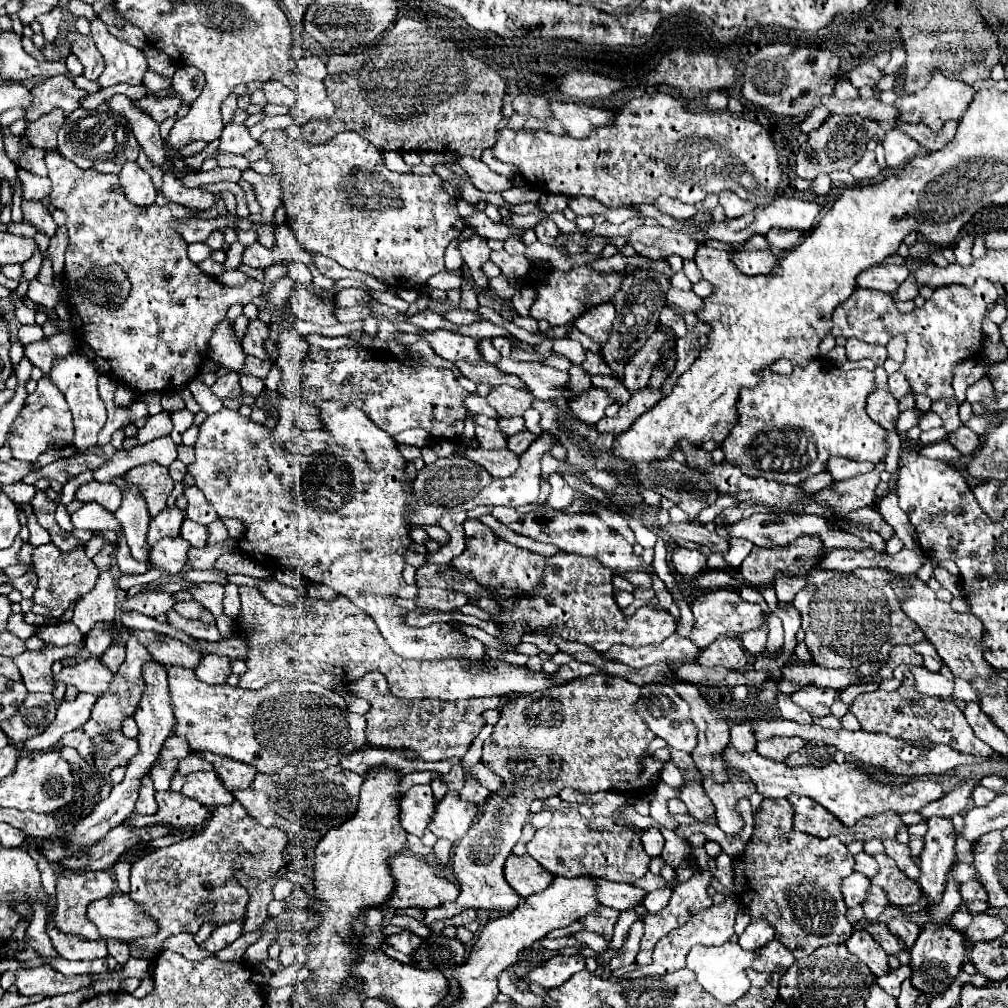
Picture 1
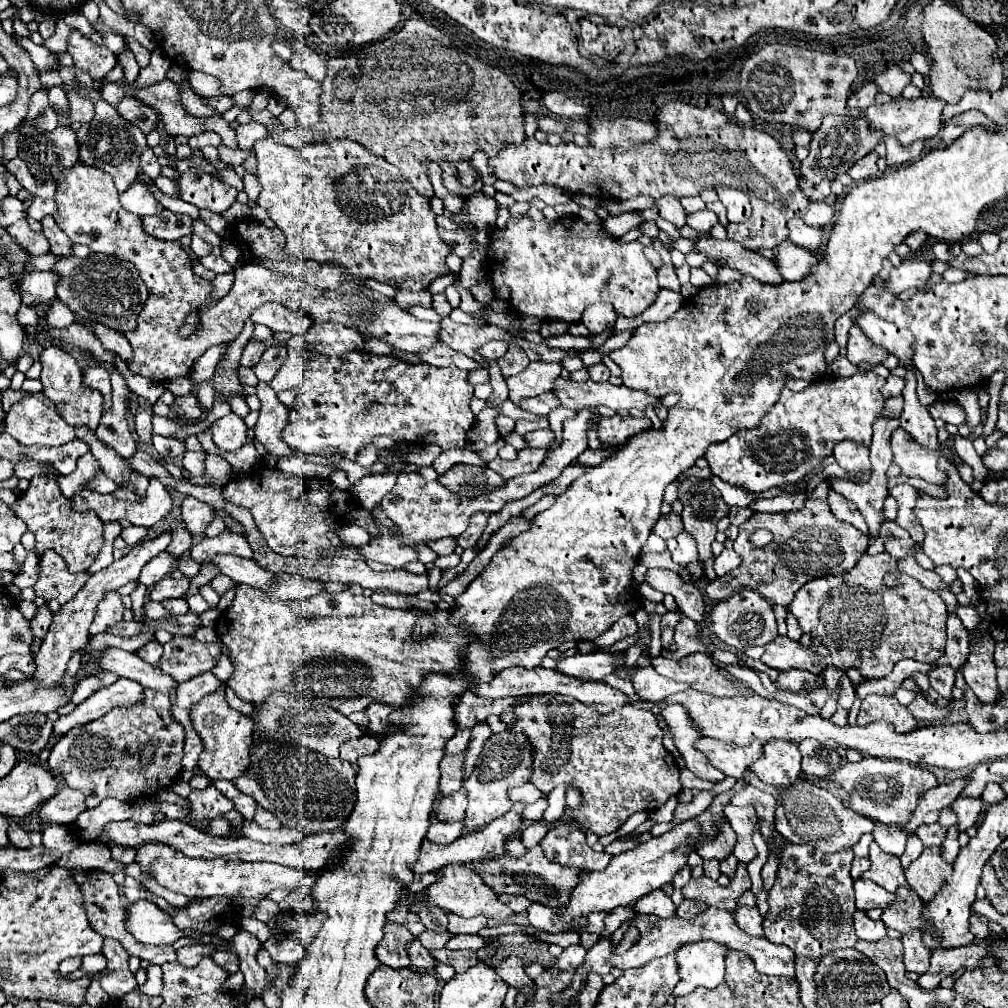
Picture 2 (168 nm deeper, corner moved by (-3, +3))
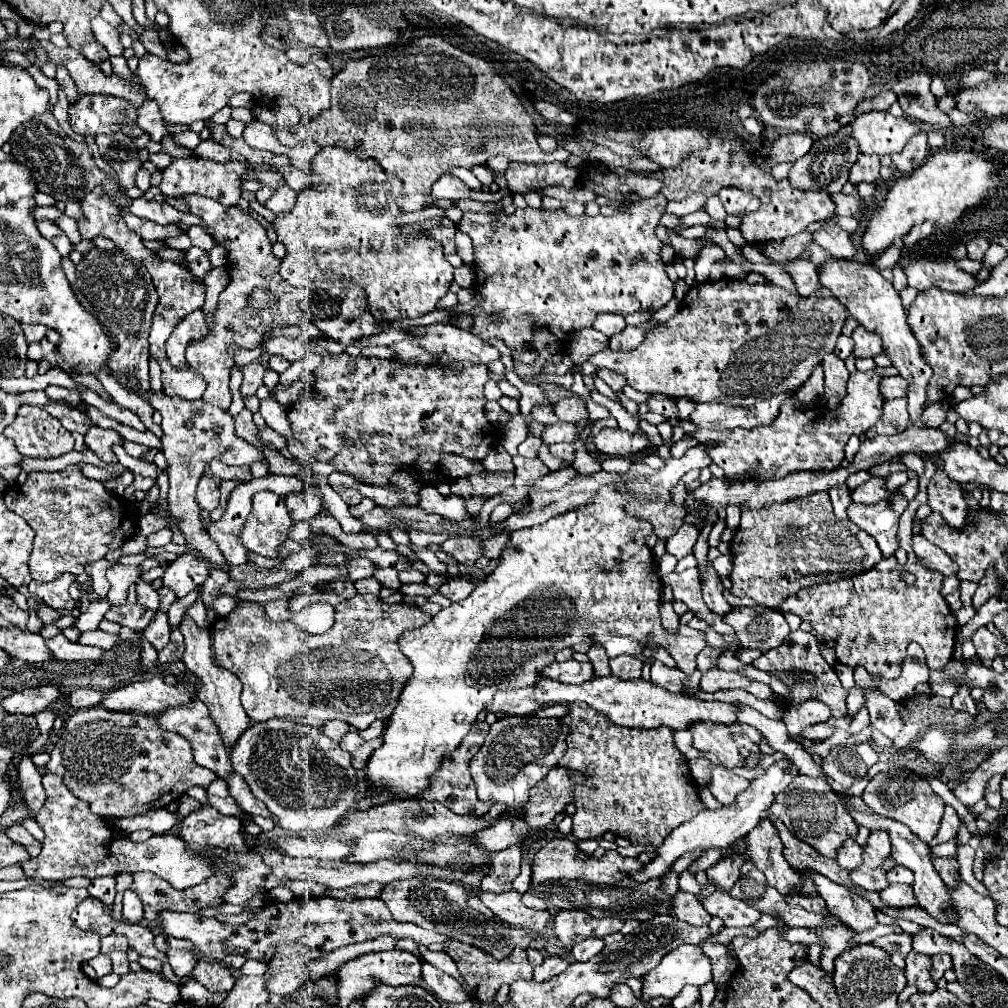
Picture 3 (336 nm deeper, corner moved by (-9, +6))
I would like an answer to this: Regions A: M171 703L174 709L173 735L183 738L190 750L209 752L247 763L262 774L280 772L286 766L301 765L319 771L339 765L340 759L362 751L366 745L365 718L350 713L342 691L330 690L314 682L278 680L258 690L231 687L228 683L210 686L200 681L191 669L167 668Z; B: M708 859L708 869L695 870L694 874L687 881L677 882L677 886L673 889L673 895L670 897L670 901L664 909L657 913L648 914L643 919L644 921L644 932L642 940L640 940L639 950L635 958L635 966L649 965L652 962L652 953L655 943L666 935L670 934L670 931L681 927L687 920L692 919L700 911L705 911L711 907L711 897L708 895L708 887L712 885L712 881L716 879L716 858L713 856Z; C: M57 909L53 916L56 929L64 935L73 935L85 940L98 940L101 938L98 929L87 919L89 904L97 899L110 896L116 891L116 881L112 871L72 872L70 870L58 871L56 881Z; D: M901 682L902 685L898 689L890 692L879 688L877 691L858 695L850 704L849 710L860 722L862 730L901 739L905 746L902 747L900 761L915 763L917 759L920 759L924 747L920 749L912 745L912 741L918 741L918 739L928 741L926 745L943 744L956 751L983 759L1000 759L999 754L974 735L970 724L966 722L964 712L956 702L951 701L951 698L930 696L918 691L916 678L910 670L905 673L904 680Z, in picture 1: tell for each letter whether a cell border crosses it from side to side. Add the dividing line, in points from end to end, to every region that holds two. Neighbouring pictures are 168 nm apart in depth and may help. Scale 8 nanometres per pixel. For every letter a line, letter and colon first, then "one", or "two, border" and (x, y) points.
A: one
B: one
C: one
D: one

